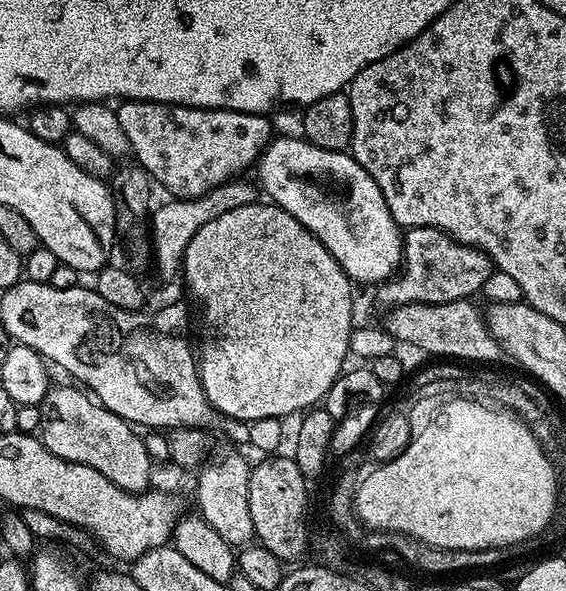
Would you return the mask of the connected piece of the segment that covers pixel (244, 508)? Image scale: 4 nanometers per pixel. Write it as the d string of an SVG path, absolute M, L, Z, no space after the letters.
M221 454L217 459L206 461L200 467L197 478L197 506L202 518L227 544L234 548L244 548L254 541L251 524L251 500L249 499L250 463L245 463L241 454Z

